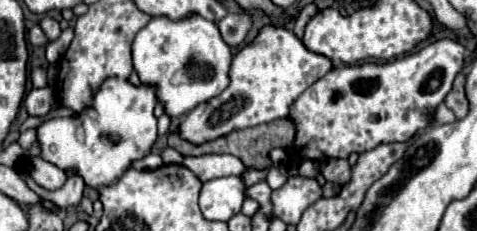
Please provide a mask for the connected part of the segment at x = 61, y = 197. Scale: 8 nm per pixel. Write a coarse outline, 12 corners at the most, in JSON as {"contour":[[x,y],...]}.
{"contour":[[20,172],[28,187],[69,213],[81,203],[85,183],[75,173],[67,173],[67,183],[48,191]]}

